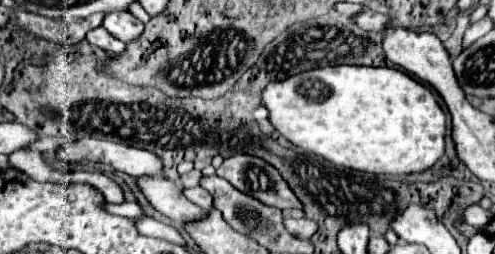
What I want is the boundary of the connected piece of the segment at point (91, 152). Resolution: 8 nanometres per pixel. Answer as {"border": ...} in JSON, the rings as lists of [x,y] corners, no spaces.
{"border":[[[80,138],[56,150],[62,162],[102,162],[130,176],[162,176],[162,158],[150,150],[126,146],[116,138]]]}

